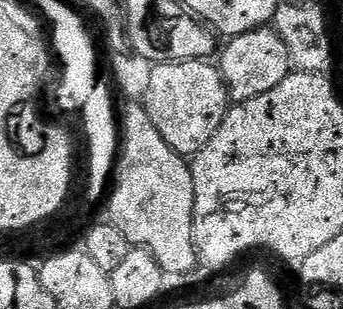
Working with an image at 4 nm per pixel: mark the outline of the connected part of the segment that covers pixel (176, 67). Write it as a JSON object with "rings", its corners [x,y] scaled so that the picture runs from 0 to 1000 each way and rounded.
{"rings":[[[548,194],[449,207],[420,340],[443,401],[455,401],[484,463],[516,498],[563,505],[589,489],[630,427],[641,427],[641,401],[653,401],[676,320],[653,246],[621,197]]]}

